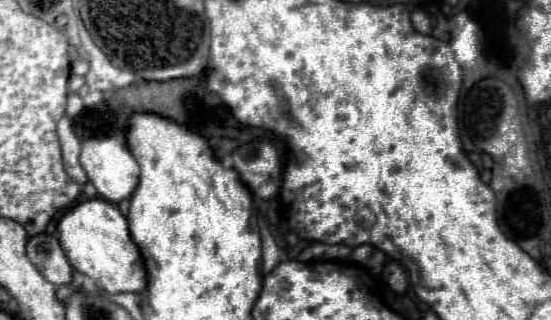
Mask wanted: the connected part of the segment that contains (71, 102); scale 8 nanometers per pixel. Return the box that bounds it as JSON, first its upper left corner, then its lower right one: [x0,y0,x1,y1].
[67,94,83,118]

